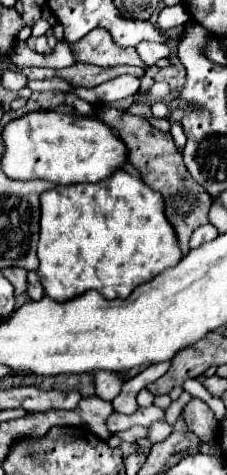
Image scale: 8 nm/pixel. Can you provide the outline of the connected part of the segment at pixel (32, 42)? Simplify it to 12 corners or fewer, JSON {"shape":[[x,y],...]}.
{"shape":[[46,35],[30,37],[26,43],[32,51],[50,53]]}

